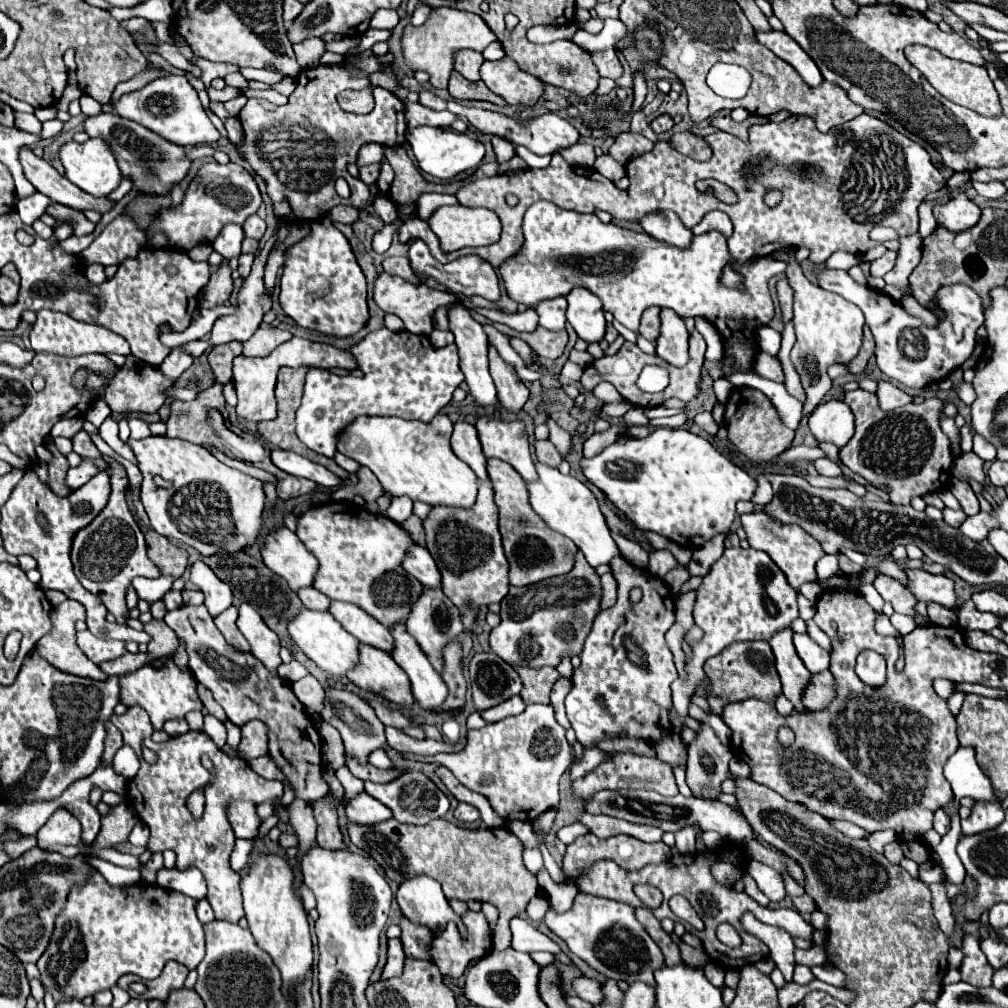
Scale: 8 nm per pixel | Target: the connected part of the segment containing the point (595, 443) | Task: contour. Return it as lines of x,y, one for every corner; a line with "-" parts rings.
610,426
606,432
594,432
586,442
584,442
584,458
594,458
600,454
604,448
608,448
616,438
620,438
624,432
620,426

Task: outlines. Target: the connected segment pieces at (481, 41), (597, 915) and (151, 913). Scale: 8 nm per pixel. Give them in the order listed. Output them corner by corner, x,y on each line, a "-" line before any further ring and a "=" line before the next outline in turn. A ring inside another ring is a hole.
442,6
442,8
436,8
422,26
406,24
400,44
402,44
404,62
412,72
424,70
430,74
430,84
434,88
446,88
450,72
454,70
452,54
460,48
472,48
476,52
484,52
484,48
494,40
496,36
492,34
492,30
486,26
486,22
478,14
=
578,892
570,912
556,914
550,908
544,924
554,934
558,934
574,954
578,954
584,962
588,962
606,978
626,980
628,984
644,982
648,986
654,986
654,972
664,966
664,956
660,948
654,944
648,932
644,932
642,924
634,918
634,908
628,904
=
94,874
86,886
72,888
64,912
56,918
56,932
48,950
38,960
44,988
58,988
62,994
82,1000
100,990
110,990
122,974
136,974
144,980
158,978
168,960
178,960
186,968
196,968
204,958
204,930
196,918
196,900
180,892
160,886
146,886
142,882
130,888
112,888
102,874

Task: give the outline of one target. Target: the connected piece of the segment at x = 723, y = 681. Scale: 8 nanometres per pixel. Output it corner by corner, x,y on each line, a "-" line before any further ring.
746,642
732,644
718,656
704,662
704,672
710,678
710,706
714,714
720,716
726,702
738,702
748,698
760,698
768,704
776,704
776,698
782,694
782,682
776,672
776,658
768,642

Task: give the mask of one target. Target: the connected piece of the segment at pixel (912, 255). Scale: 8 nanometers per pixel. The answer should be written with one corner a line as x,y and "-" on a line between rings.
918,234
900,240
896,264
894,264
894,268
884,276
886,284
894,284
896,288
904,290
904,292
906,292
904,296
906,296
906,298
910,298
910,294
908,294
908,276
912,274
912,270
914,270
916,264
920,262
920,256
922,256
922,238
920,238

